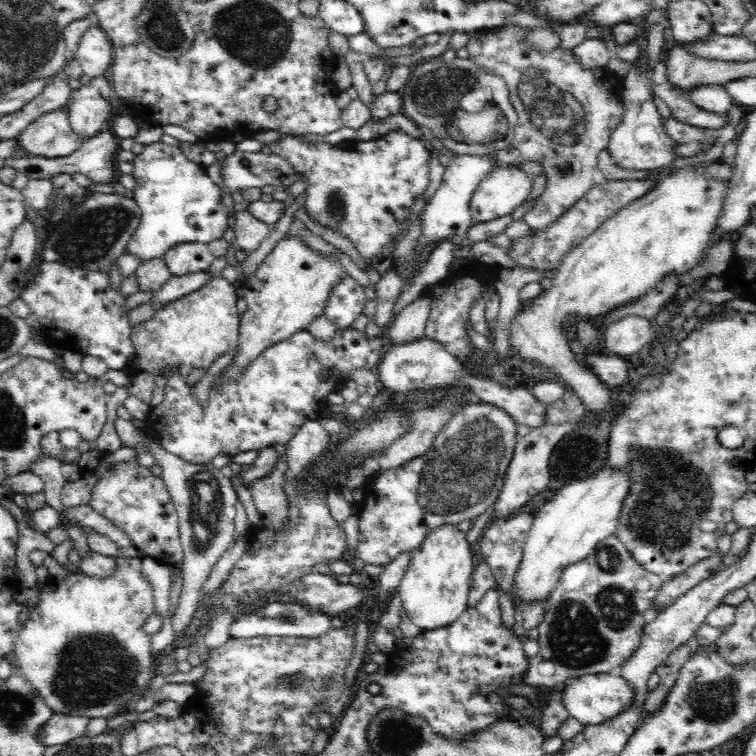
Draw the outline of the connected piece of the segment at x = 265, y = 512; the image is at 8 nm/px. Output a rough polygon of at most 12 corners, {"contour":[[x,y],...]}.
{"contour":[[286,459],[249,488],[258,514],[278,528],[286,522],[282,476]]}

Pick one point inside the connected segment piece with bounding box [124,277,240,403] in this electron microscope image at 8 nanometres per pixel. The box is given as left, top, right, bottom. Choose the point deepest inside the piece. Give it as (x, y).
(196, 329)

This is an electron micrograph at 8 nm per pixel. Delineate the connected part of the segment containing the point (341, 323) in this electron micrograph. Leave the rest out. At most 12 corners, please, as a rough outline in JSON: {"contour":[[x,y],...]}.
{"contour":[[345,272],[322,314],[346,328],[362,314],[365,288]]}

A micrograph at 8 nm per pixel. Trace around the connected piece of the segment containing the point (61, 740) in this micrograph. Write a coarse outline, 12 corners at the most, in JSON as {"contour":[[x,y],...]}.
{"contour":[[56,712],[39,742],[66,744],[86,732],[88,716]]}

